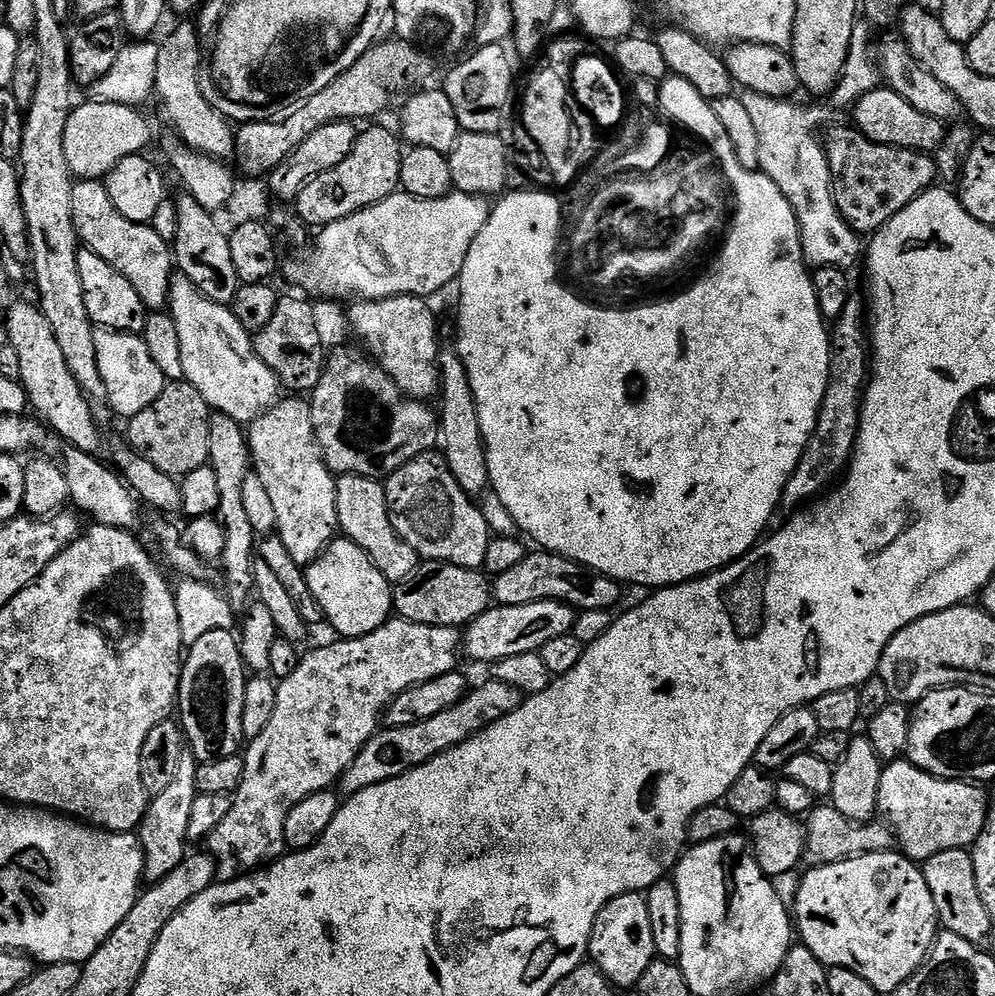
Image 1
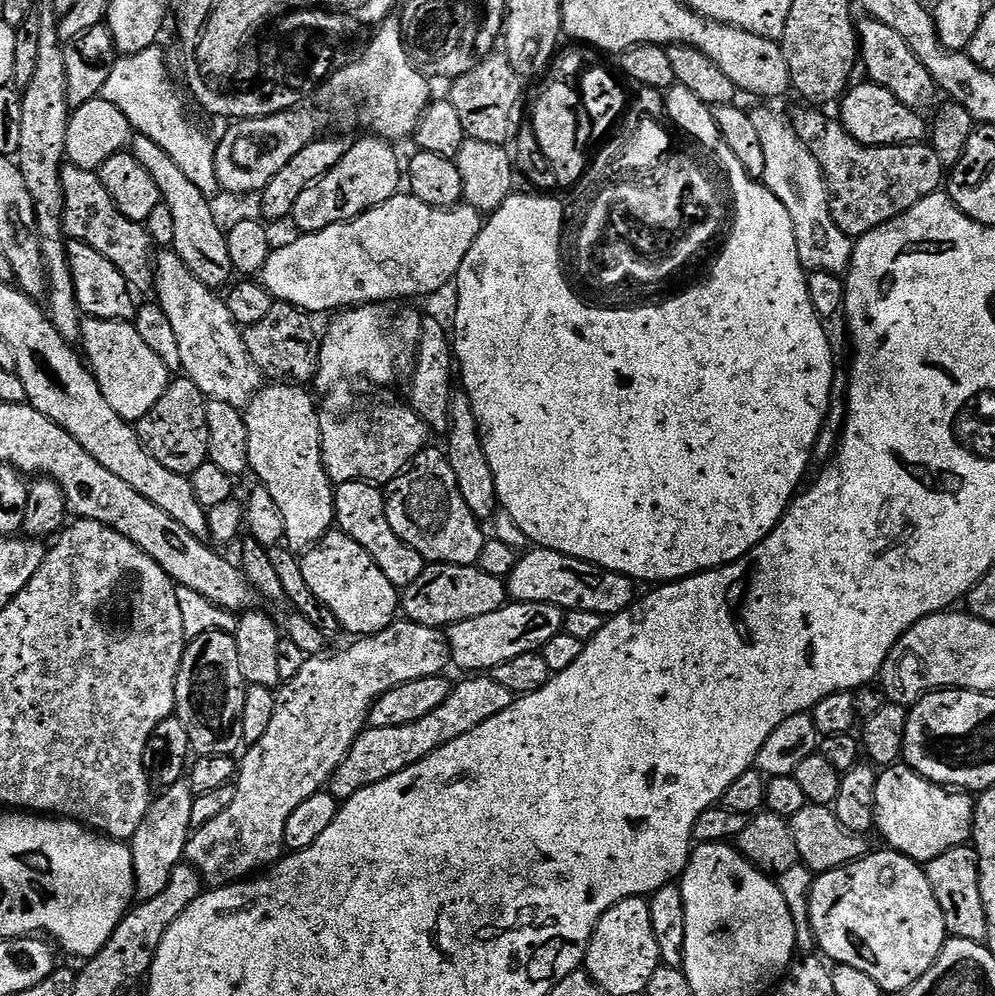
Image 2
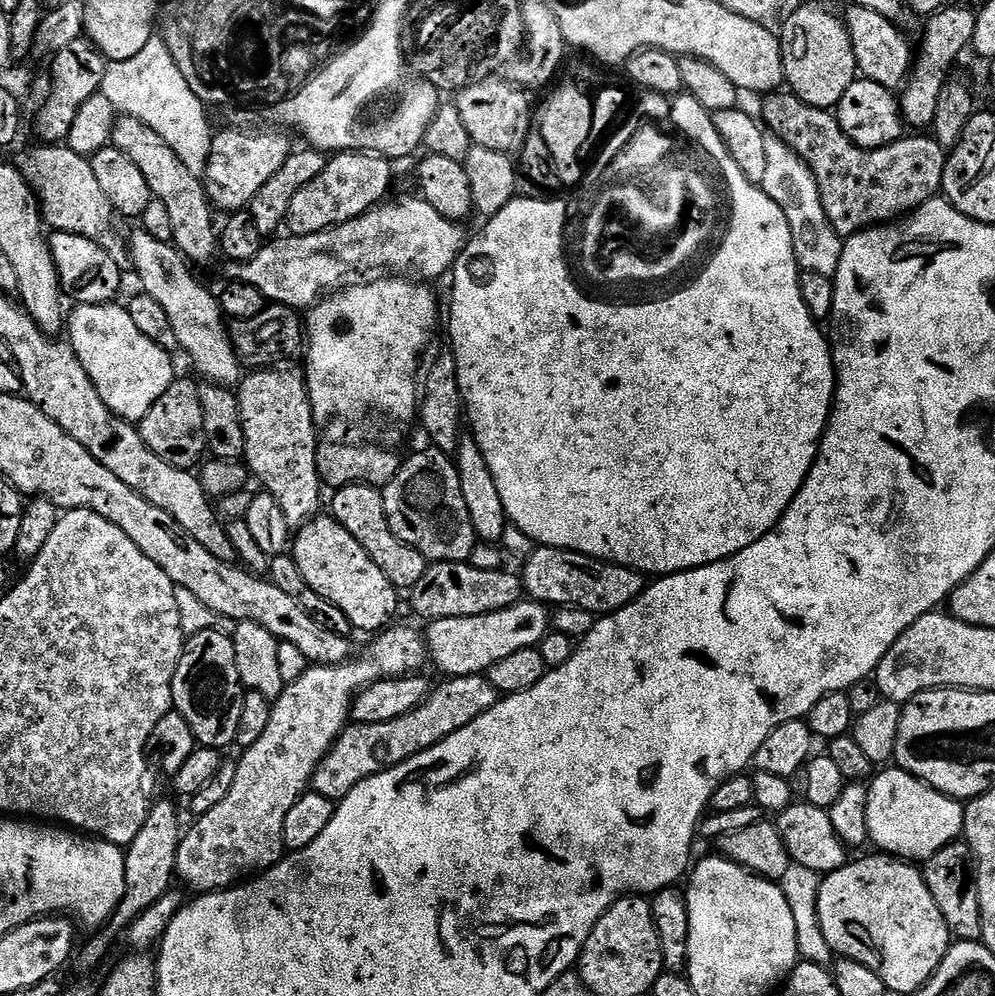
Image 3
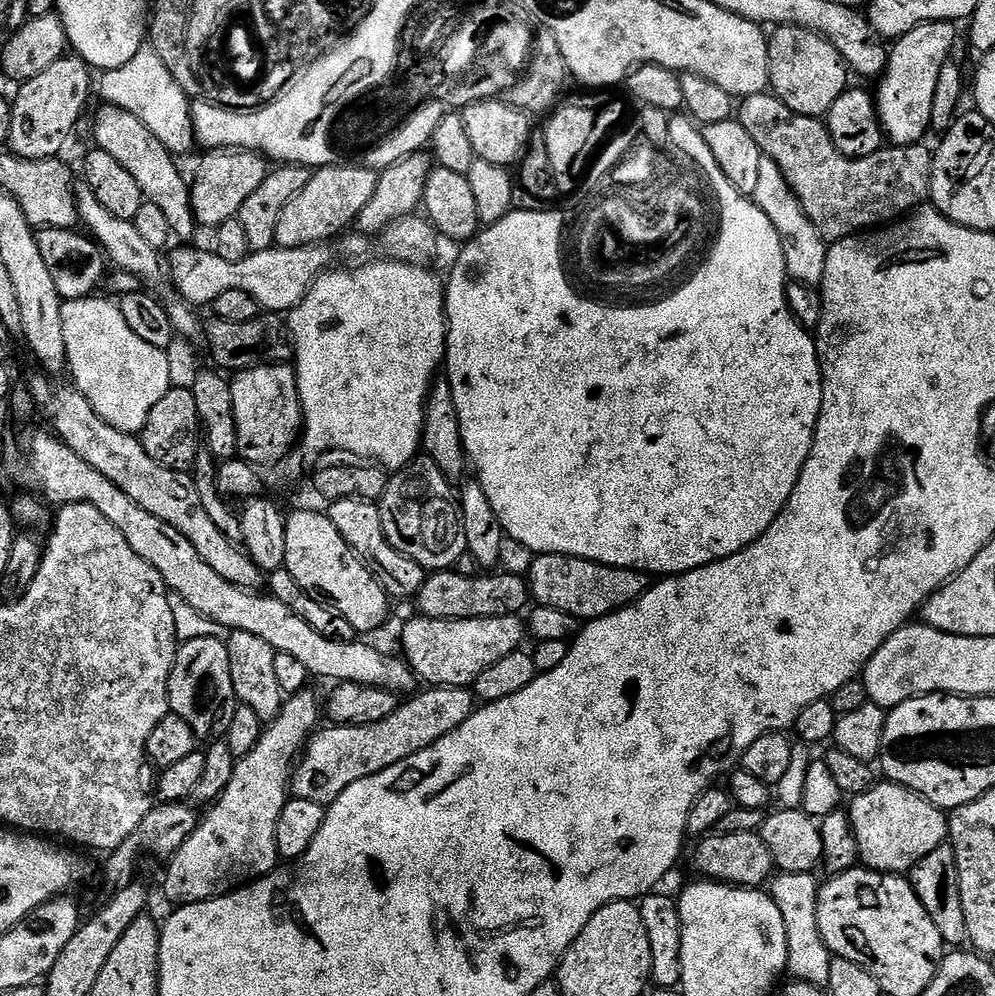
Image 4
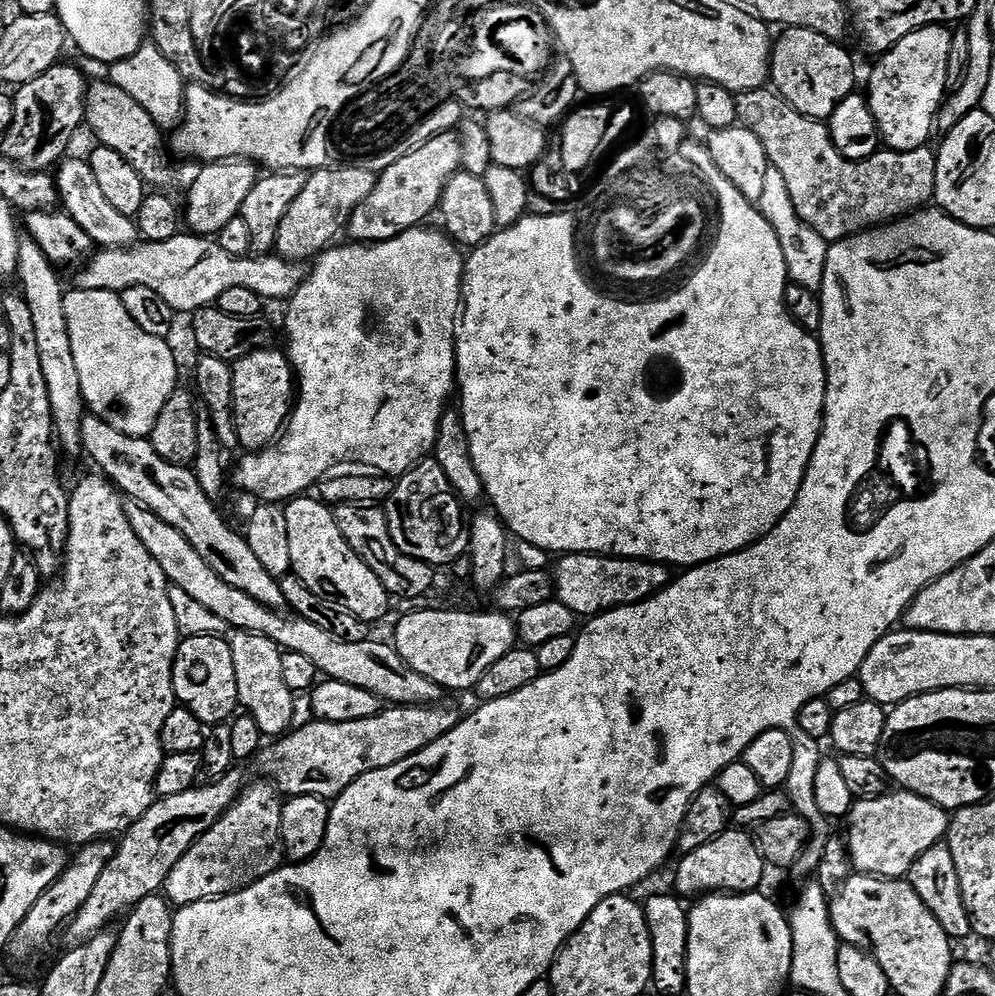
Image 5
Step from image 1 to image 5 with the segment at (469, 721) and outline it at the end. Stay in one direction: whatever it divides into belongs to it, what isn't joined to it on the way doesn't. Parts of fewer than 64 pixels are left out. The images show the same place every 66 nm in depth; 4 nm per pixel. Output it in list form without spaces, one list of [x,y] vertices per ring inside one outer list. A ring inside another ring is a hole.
[[[448,702],[431,706],[388,706],[374,714],[374,718],[361,718],[358,722],[326,722],[313,719],[312,724],[304,724],[300,729],[297,727],[269,743],[255,757],[254,764],[268,775],[265,777],[274,781],[281,793],[289,797],[321,796],[324,800],[331,801],[341,796],[358,778],[362,778],[362,774],[394,766],[426,750],[426,746],[450,734],[450,730],[454,730],[454,726],[458,726],[461,719],[462,712],[451,708]]]

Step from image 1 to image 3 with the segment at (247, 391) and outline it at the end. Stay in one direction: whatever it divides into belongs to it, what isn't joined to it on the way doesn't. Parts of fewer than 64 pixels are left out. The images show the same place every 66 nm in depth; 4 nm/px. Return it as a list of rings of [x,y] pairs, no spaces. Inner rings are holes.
[[[140,226],[132,234],[130,232],[128,238],[131,242],[130,262],[140,276],[141,289],[145,295],[161,303],[174,327],[176,343],[181,351],[190,356],[195,368],[204,376],[203,379],[221,386],[237,385],[242,378],[242,368],[215,293],[198,282],[189,261],[172,244],[158,242]]]

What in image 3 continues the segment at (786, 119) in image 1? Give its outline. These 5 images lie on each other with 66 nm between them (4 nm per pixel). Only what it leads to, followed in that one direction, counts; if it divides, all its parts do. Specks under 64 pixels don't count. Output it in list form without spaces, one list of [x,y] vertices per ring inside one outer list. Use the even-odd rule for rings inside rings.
[[[768,134],[765,135],[764,141],[766,142],[766,178],[762,187],[765,196],[782,210],[790,226],[797,265],[806,272],[835,277],[838,262],[842,258],[844,240],[834,230],[830,218],[826,218],[826,210],[822,206],[822,198],[814,174],[808,168],[808,163],[798,154],[794,154],[794,150],[790,150],[790,146],[782,142],[782,138]]]

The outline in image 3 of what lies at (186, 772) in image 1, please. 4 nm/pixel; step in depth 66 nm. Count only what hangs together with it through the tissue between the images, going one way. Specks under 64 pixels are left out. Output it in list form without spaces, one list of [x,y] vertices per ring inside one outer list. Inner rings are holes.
[[[160,800],[151,805],[148,809],[148,817],[146,822],[142,822],[142,830],[138,830],[138,838],[134,838],[132,844],[127,845],[124,853],[124,861],[126,862],[126,890],[124,897],[116,911],[112,913],[108,919],[107,925],[92,936],[84,944],[84,949],[79,949],[78,960],[80,956],[80,964],[84,968],[96,968],[108,956],[108,951],[112,948],[112,943],[116,940],[116,935],[127,933],[128,927],[146,910],[150,910],[150,906],[154,906],[154,902],[158,902],[158,898],[162,898],[162,894],[170,891],[174,884],[176,876],[176,855],[178,854],[178,846],[182,835],[182,827],[180,828],[180,812],[168,800]]]

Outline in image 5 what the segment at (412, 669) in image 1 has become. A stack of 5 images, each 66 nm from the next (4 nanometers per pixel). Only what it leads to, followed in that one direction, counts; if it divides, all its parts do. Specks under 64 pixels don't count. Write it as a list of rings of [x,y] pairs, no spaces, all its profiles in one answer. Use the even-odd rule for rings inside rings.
[[[249,783],[241,792],[240,797],[228,807],[226,814],[222,814],[222,818],[218,818],[218,822],[214,822],[214,826],[210,826],[210,830],[206,830],[206,834],[199,836],[190,846],[190,850],[186,850],[182,858],[178,858],[178,866],[170,870],[162,889],[169,904],[176,908],[185,908],[203,900],[229,896],[274,874],[285,863],[284,843],[280,837],[284,800],[275,783],[264,783],[268,784]]]

